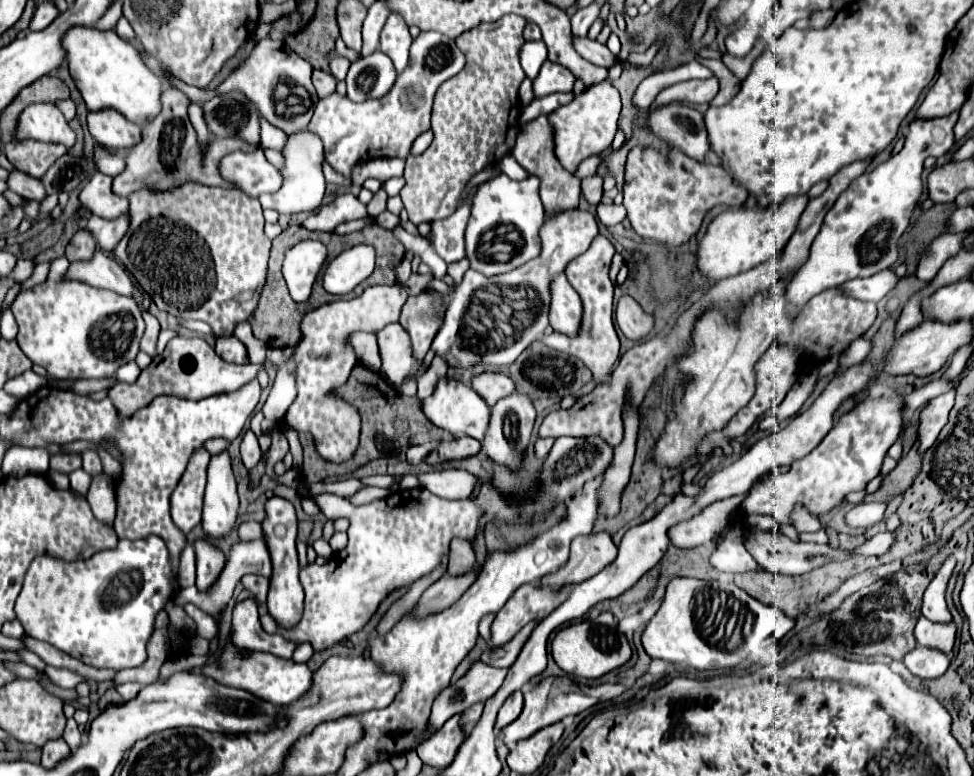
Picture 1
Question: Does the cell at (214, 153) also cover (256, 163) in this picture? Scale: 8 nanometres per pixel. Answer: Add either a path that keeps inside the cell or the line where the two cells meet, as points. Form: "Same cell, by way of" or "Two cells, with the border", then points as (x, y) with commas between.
Two cells, with the border (231, 187), (230, 182), (226, 182), (220, 174), (222, 158), (238, 150), (251, 152), (259, 147)

